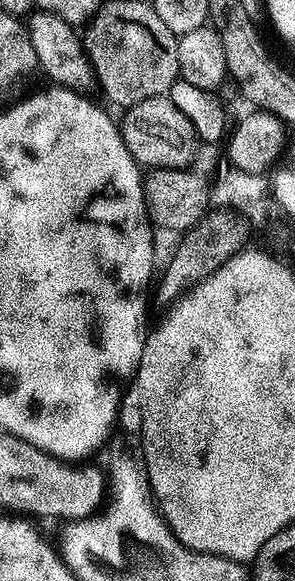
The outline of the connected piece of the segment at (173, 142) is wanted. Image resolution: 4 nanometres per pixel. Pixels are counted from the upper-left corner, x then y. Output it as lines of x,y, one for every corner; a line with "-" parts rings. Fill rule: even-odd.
168,96
147,98
135,106
124,109
120,117
121,137
127,150
141,165
142,169
183,168
188,169
198,155
199,141
191,122
179,114
179,106
171,102

